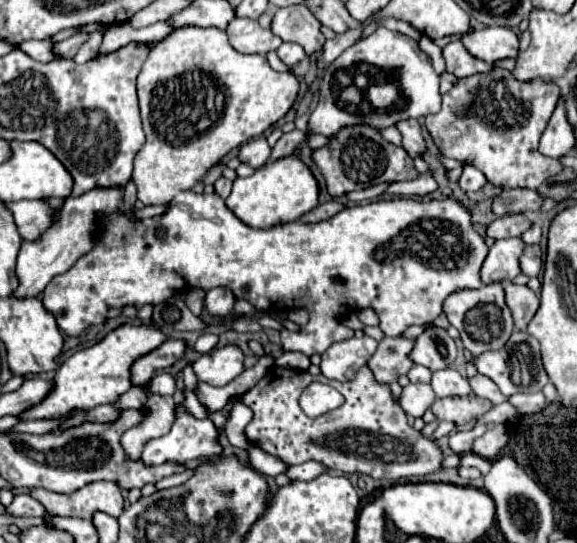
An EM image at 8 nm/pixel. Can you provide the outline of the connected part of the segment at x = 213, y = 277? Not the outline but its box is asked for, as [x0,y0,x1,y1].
[43,190,489,356]

